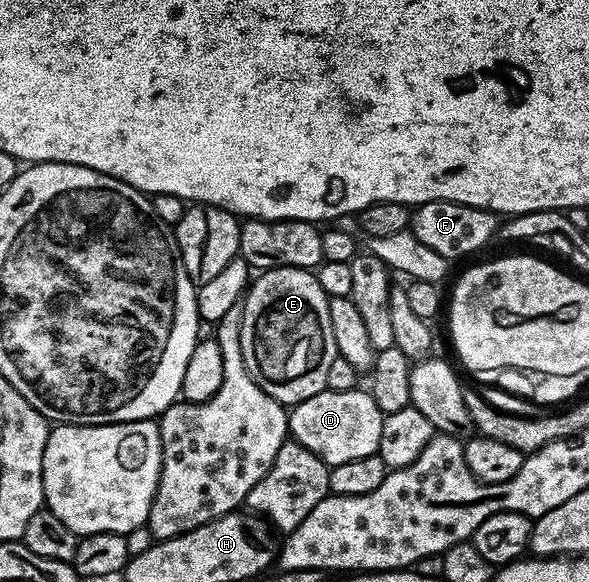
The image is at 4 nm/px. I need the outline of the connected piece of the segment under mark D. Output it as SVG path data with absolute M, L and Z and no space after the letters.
M357 387L350 391L326 388L318 395L310 395L302 403L291 406L288 413L288 432L306 451L318 455L329 467L350 463L350 459L375 457L380 451L382 423L386 414L374 403L371 392Z

